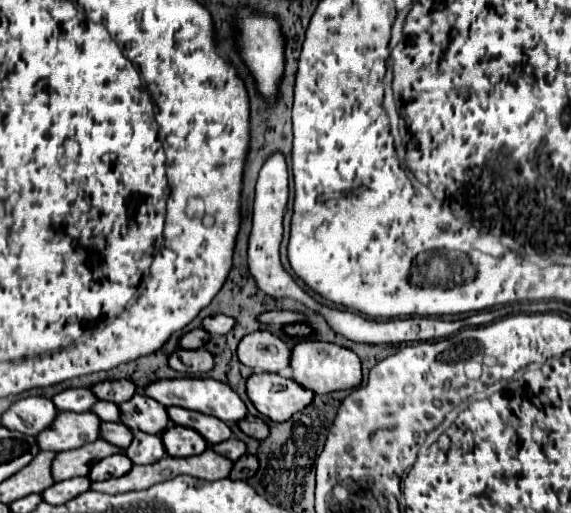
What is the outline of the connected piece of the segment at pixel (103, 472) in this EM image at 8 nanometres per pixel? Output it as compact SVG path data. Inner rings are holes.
M114 454L114 456L108 456L100 462L96 462L90 470L90 480L96 482L96 480L108 480L108 478L116 478L116 476L124 476L126 472L130 472L132 468L132 460L126 456L126 454Z

